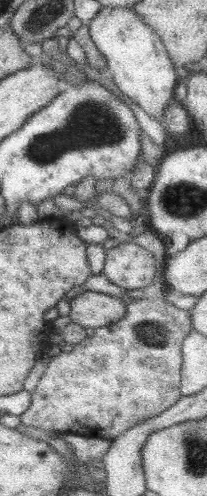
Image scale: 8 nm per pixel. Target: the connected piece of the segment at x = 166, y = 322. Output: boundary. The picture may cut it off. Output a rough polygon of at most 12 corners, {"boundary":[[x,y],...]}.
{"boundary":[[151,294],[53,357],[22,426],[114,440],[181,398],[190,310]]}

